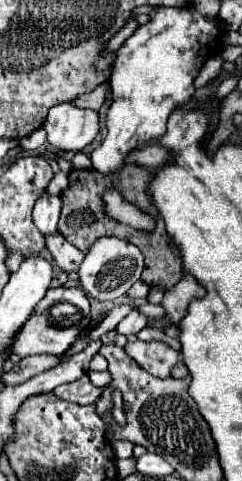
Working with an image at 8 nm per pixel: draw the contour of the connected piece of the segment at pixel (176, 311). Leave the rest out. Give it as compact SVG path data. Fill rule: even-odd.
M183 274L181 282L171 288L169 292L165 292L165 298L161 302L161 306L165 308L165 318L169 324L177 324L185 312L187 312L187 306L193 298L201 298L205 292L203 288L195 282L193 276L189 274Z

